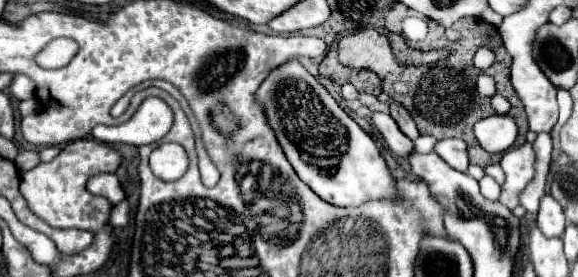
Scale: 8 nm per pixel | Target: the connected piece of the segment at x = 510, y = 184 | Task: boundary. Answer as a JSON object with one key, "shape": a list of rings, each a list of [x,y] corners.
{"shape":[[[525,142],[519,148],[507,150],[501,158],[501,168],[505,172],[505,182],[501,186],[501,196],[499,200],[507,208],[519,206],[519,194],[521,190],[531,182],[535,174],[535,152],[529,142]]]}

